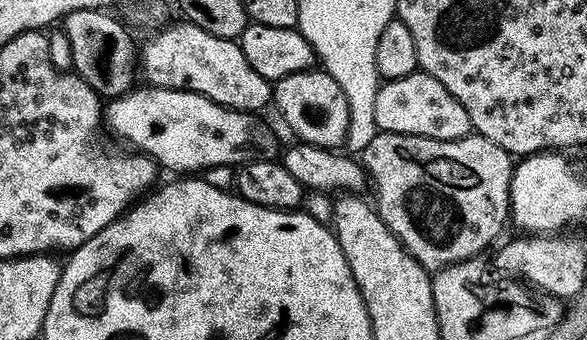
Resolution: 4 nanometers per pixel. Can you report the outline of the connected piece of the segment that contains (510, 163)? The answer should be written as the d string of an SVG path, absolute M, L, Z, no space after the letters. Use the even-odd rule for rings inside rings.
M377 131L376 137L370 142L370 146L366 146L366 150L359 153L358 160L360 164L363 165L367 179L370 181L370 188L376 191L374 207L376 213L380 216L380 221L398 237L400 245L405 248L423 268L439 270L451 264L462 262L463 260L470 260L472 257L479 257L482 253L480 251L482 251L487 244L493 243L492 245L495 245L497 241L501 239L501 237L499 238L500 231L503 230L504 223L506 225L509 223L510 201L508 199L508 191L512 188L514 160L513 157L509 156L506 150L502 150L502 146L490 142L485 136L469 134L457 140L439 140L438 138L426 138L425 136L411 136L410 134L398 134L397 132Z

